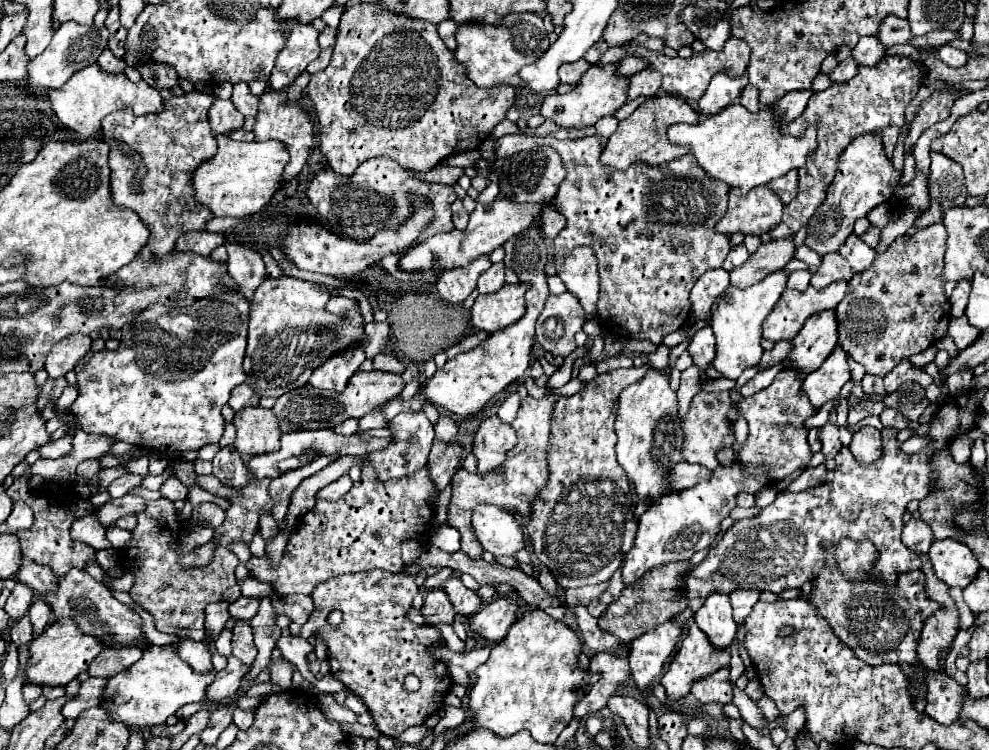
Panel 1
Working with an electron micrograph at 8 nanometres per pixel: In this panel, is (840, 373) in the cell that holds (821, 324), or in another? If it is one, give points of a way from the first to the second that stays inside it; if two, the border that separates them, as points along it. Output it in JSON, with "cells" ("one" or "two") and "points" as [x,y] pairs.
{"cells":"two","points":[[802,381],[810,372],[820,368],[824,360],[838,346]]}

